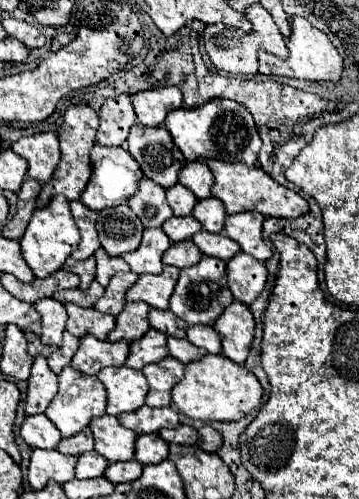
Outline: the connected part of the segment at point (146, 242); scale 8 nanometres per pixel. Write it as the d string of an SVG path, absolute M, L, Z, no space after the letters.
M160 228L144 230L140 248L124 254L122 258L130 264L132 272L136 274L160 274L162 254L166 252L166 248L170 248L170 240Z

